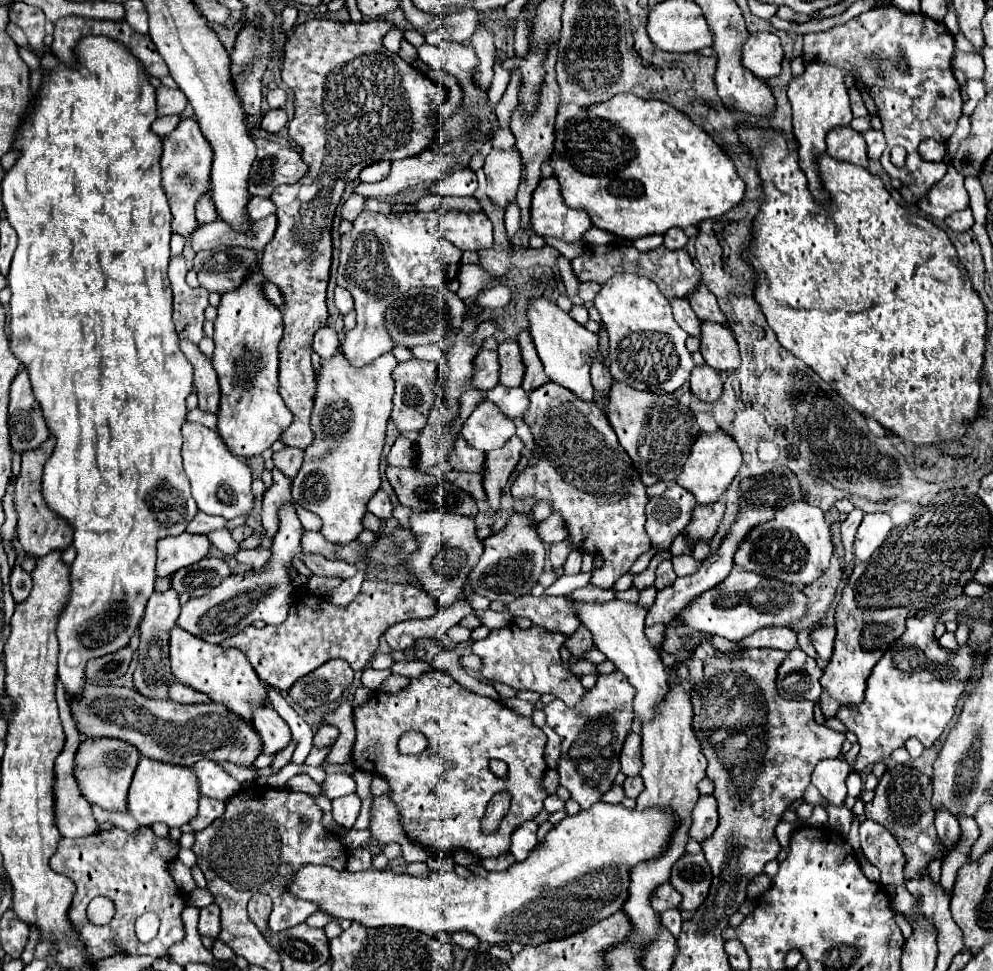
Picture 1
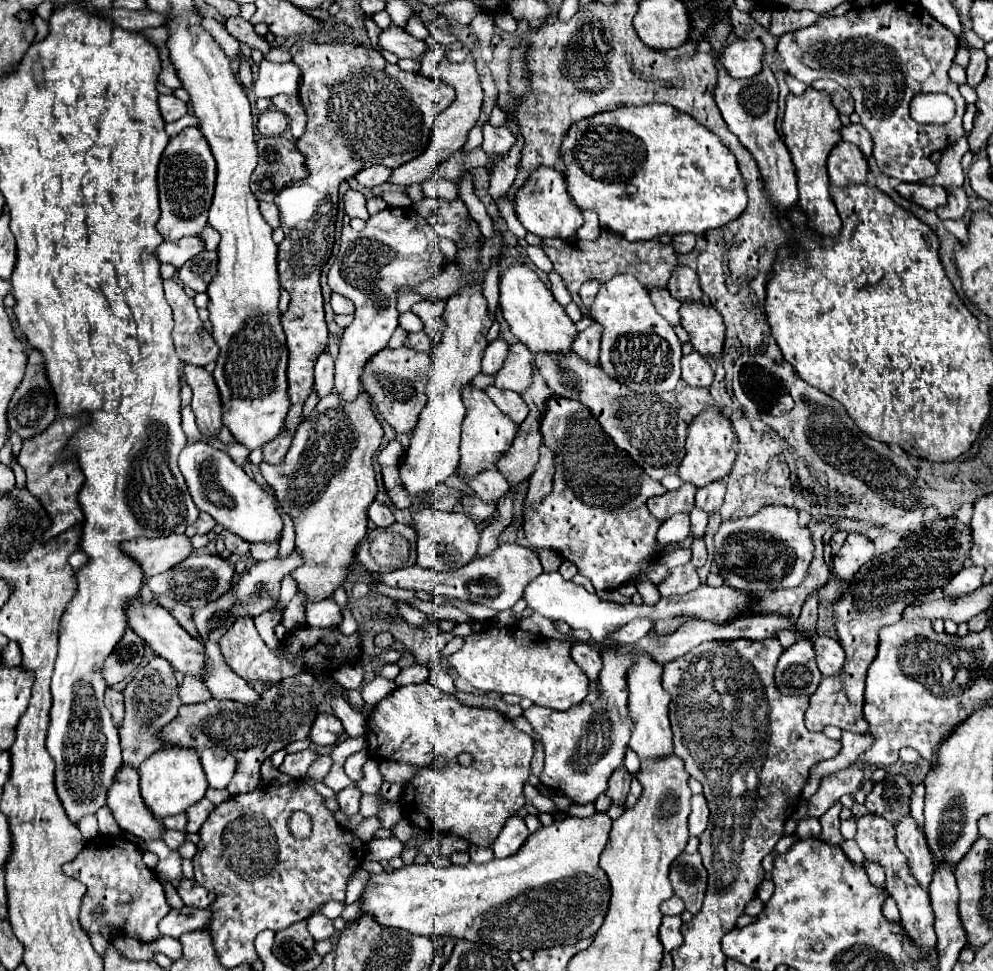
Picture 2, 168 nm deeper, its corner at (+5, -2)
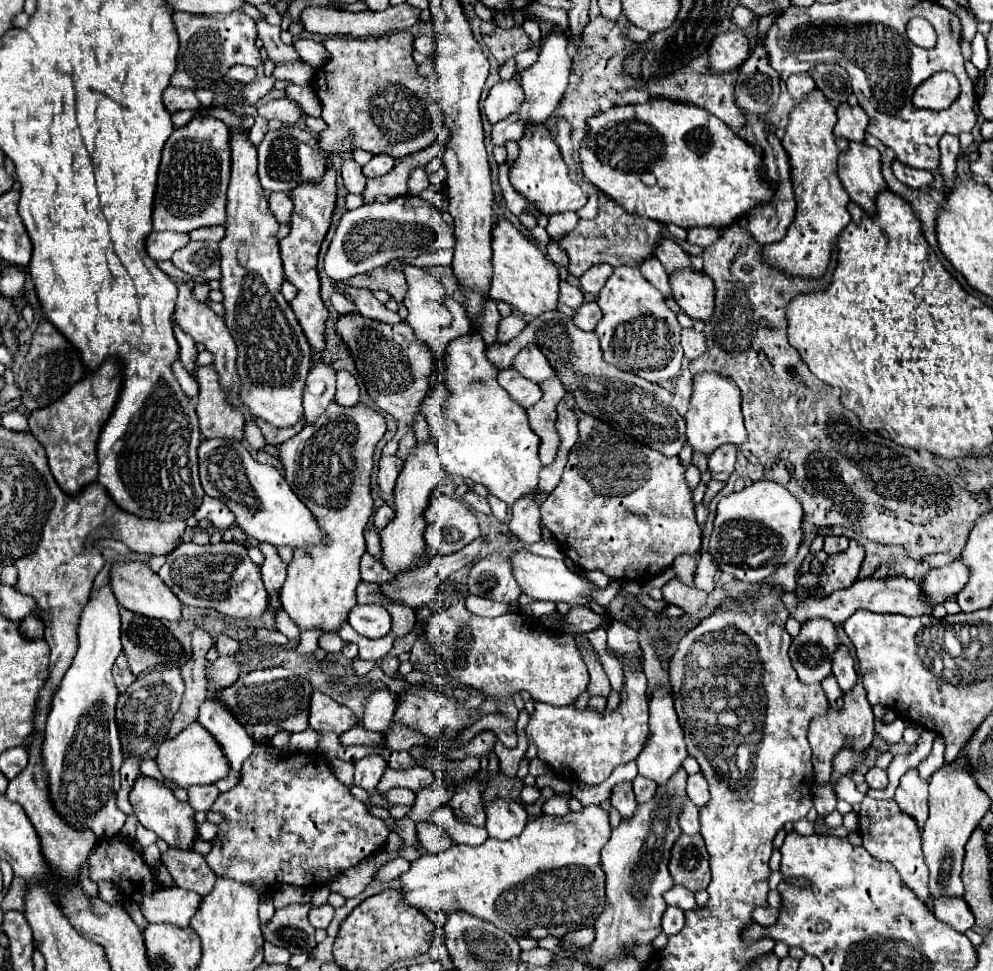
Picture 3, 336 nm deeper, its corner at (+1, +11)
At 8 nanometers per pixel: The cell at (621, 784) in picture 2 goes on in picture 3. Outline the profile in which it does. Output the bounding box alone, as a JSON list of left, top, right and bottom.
[610,781,636,817]

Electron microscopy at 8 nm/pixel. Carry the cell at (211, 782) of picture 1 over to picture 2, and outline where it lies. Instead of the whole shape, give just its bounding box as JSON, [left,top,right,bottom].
[200,748,236,788]

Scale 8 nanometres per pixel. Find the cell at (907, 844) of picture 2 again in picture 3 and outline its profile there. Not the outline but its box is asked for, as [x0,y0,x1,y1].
[896,769,928,827]

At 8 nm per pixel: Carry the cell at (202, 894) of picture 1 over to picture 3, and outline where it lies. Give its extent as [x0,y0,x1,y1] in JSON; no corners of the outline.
[162,847,216,895]

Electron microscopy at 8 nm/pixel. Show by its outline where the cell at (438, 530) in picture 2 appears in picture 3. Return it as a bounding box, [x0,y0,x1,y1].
[424,495,480,555]

